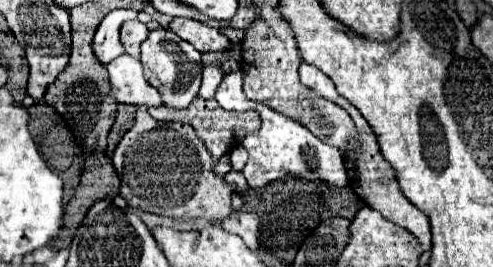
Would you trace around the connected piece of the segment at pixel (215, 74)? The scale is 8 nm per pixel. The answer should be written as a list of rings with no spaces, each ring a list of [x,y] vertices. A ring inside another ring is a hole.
[[[205,65],[205,69],[203,69],[203,85],[199,89],[199,97],[203,97],[203,99],[215,97],[215,91],[217,91],[221,81],[223,81],[221,69],[217,65]]]

